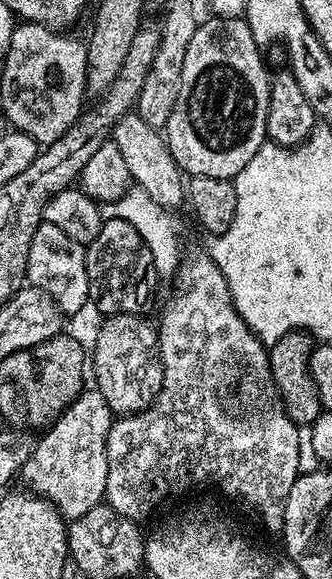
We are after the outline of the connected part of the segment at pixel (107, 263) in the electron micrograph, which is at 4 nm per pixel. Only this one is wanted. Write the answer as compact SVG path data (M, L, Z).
M107 218L95 240L85 249L89 303L102 316L140 314L150 302L158 275L150 248L128 221Z

